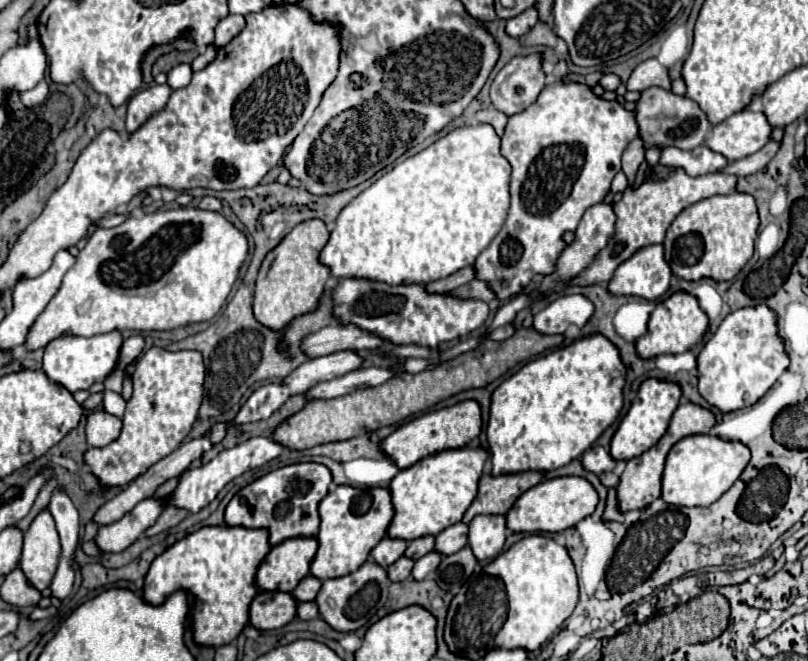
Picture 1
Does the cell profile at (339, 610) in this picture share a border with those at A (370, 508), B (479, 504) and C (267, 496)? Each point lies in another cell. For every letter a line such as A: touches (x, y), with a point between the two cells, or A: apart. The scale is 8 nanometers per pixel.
A: touches (348, 572)
B: apart
C: apart

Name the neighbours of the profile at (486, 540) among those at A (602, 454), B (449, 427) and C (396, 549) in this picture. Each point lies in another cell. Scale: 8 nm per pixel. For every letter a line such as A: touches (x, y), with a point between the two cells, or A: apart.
A: apart
B: apart
C: apart

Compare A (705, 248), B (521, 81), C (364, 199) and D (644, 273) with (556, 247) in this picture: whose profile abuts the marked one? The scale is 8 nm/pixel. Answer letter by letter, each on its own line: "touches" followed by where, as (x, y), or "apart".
A: apart
B: touches (531, 103)
C: touches (509, 201)
D: apart

